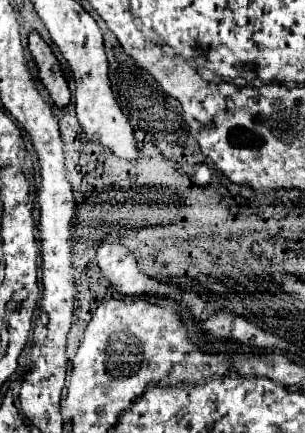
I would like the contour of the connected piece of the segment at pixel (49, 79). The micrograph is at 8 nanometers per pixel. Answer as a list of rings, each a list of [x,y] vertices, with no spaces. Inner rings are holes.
[[[30,31],[28,47],[30,47],[30,53],[36,61],[38,77],[42,81],[42,85],[46,87],[46,91],[50,93],[52,101],[60,107],[68,105],[70,103],[70,91],[68,91],[68,83],[64,79],[64,73],[60,69],[60,63],[56,59],[56,55],[52,53],[52,49],[46,45],[46,41],[40,37],[38,31]]]

